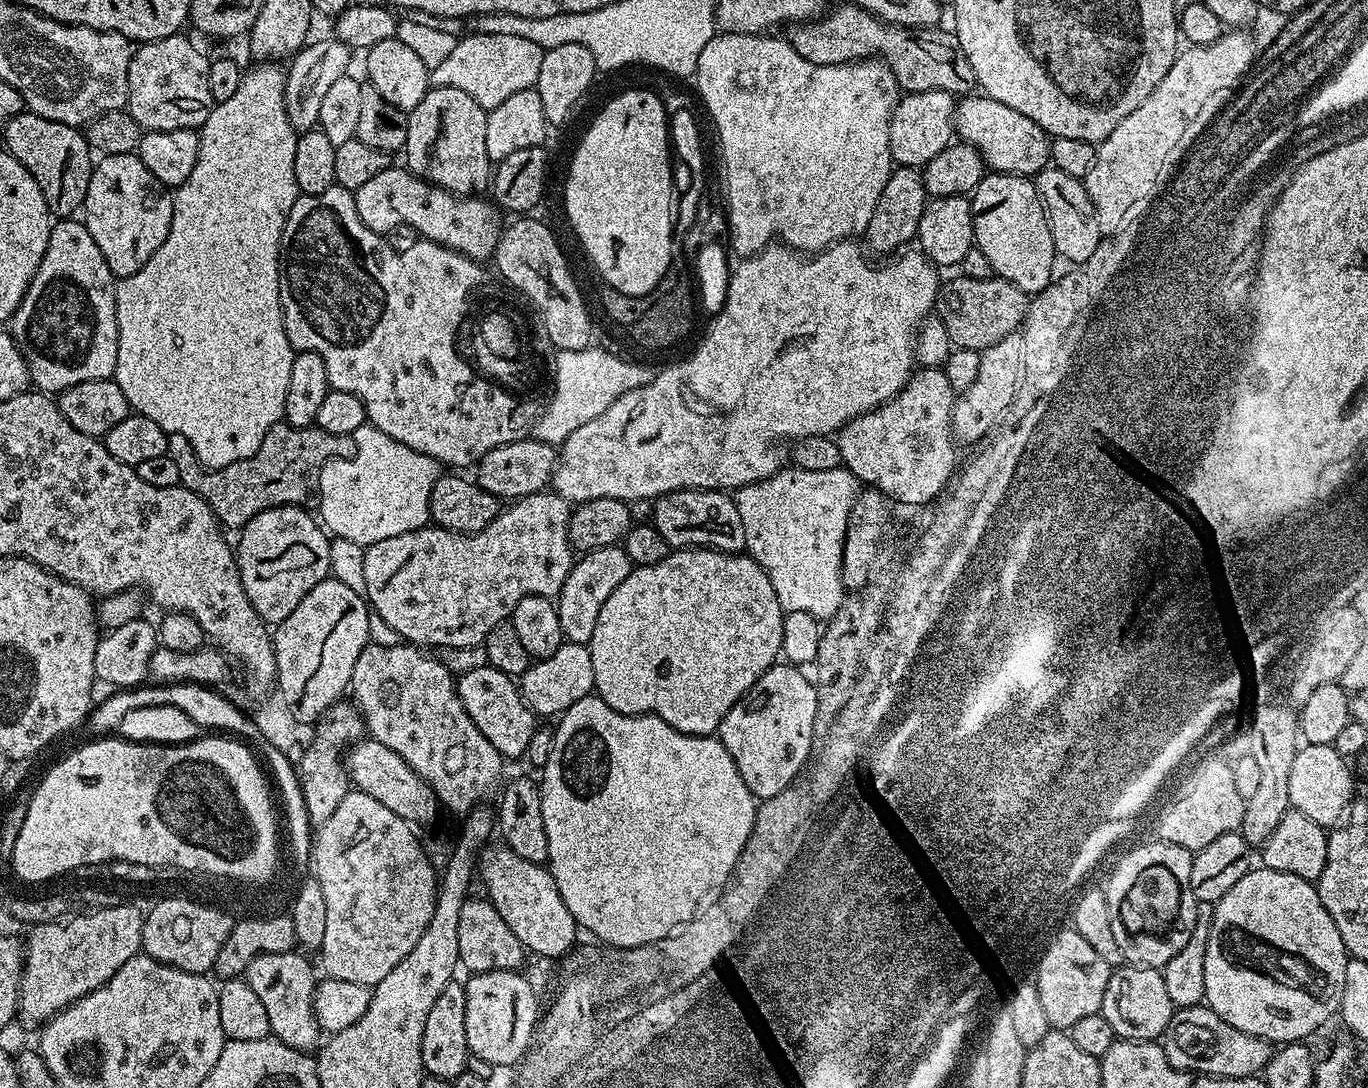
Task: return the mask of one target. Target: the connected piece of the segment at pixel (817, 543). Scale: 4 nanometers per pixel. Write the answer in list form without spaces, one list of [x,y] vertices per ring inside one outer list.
[[[785,466],[770,478],[759,480],[753,484],[747,484],[735,489],[734,499],[738,506],[738,515],[742,517],[742,530],[746,530],[746,542],[744,543],[747,555],[762,566],[766,578],[770,578],[770,586],[774,586],[774,594],[778,594],[778,602],[783,606],[785,613],[792,611],[805,611],[817,617],[820,622],[831,620],[833,614],[839,610],[846,599],[844,587],[844,539],[848,523],[852,517],[852,508],[856,504],[856,498],[862,491],[862,485],[850,469],[843,466],[834,470],[806,470],[795,466]]]

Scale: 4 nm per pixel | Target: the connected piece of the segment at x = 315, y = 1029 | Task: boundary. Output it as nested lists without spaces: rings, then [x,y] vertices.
[[[299,951],[279,952],[278,954],[262,954],[254,958],[244,971],[243,979],[254,994],[258,994],[262,1006],[266,1006],[266,1015],[270,1017],[271,1035],[289,1044],[292,1048],[312,1050],[317,1047],[316,1039],[322,1036],[320,1023],[314,1014],[314,996],[318,983],[318,972],[312,969],[312,964]]]

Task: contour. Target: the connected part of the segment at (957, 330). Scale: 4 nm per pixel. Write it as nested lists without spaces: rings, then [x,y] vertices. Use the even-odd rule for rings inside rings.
[[[957,275],[941,285],[937,293],[936,315],[946,326],[953,347],[981,352],[1021,329],[1028,312],[1029,299],[1029,295],[1020,287],[1000,277],[974,279]]]

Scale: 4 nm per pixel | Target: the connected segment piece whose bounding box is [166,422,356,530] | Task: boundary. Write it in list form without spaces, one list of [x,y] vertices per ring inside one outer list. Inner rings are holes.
[[[281,422],[270,429],[266,438],[262,438],[262,446],[258,446],[250,458],[230,462],[230,466],[205,468],[197,460],[184,435],[173,432],[168,433],[166,455],[174,458],[174,463],[178,466],[180,484],[205,500],[225,529],[239,530],[246,522],[250,522],[250,518],[262,514],[262,510],[281,508],[287,504],[307,505],[312,487],[321,483],[320,471],[323,470],[324,463],[327,460],[349,460],[354,458],[355,453],[356,443],[352,435],[326,434],[326,430],[315,426],[295,428]]]

